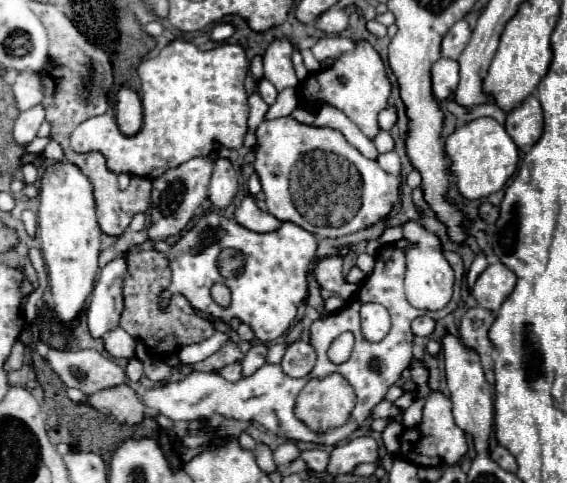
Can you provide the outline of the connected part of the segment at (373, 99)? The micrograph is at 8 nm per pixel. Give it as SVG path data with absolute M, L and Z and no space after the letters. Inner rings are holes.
M358 41L352 53L342 53L330 67L320 69L318 73L310 73L306 81L298 85L296 95L304 101L310 109L320 109L322 105L332 105L340 109L348 119L352 119L360 131L374 139L380 131L378 127L378 113L388 107L388 99L392 93L390 79L386 75L386 65L380 59L378 51L368 41Z

